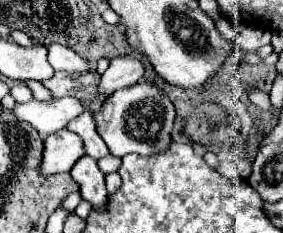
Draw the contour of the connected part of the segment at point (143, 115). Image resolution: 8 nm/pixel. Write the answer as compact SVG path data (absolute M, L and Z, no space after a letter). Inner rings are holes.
M137 82L131 88L117 90L115 94L111 94L103 102L101 110L93 114L93 118L97 124L99 136L105 140L113 156L119 156L119 158L127 154L151 156L169 146L175 108L157 86L151 86L151 82ZM129 110L131 110L131 130L129 130Z

